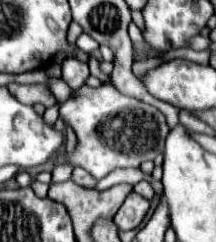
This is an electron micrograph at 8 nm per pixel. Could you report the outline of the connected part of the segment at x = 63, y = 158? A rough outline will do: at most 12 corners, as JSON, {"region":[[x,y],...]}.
{"region":[[106,84],[60,104],[72,152],[98,180],[164,150],[160,110]]}

